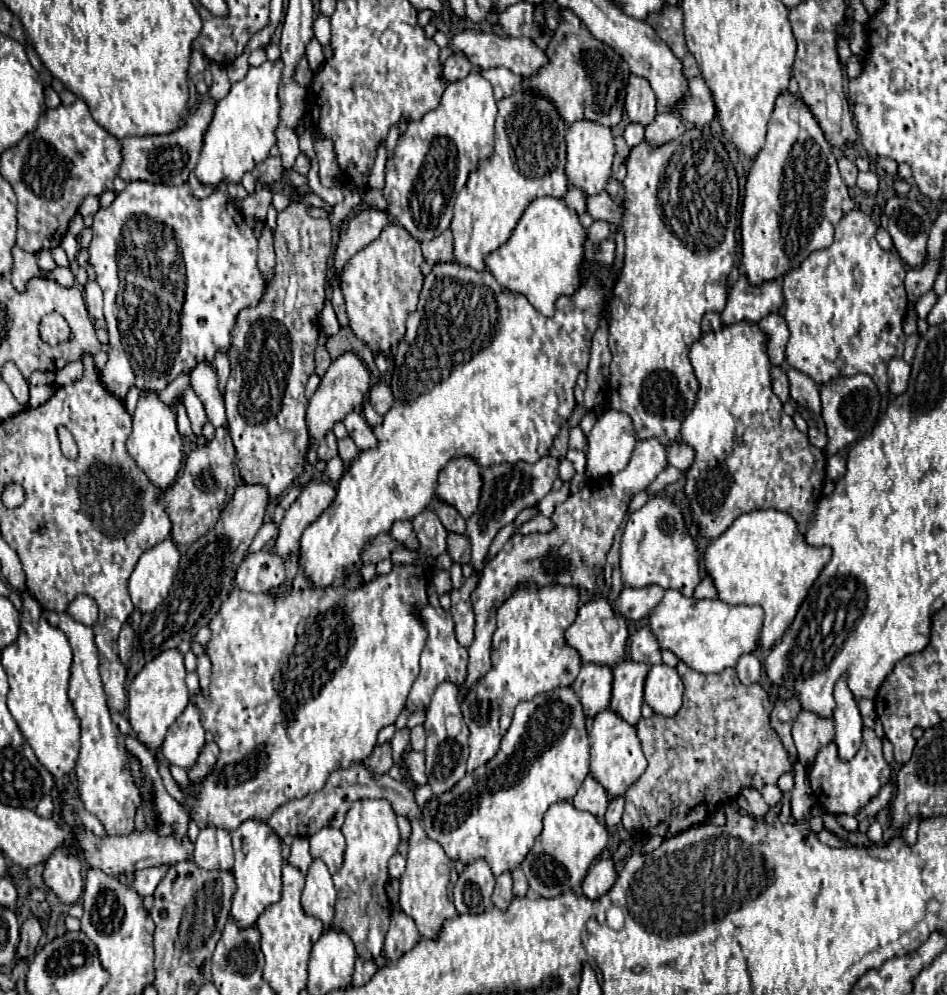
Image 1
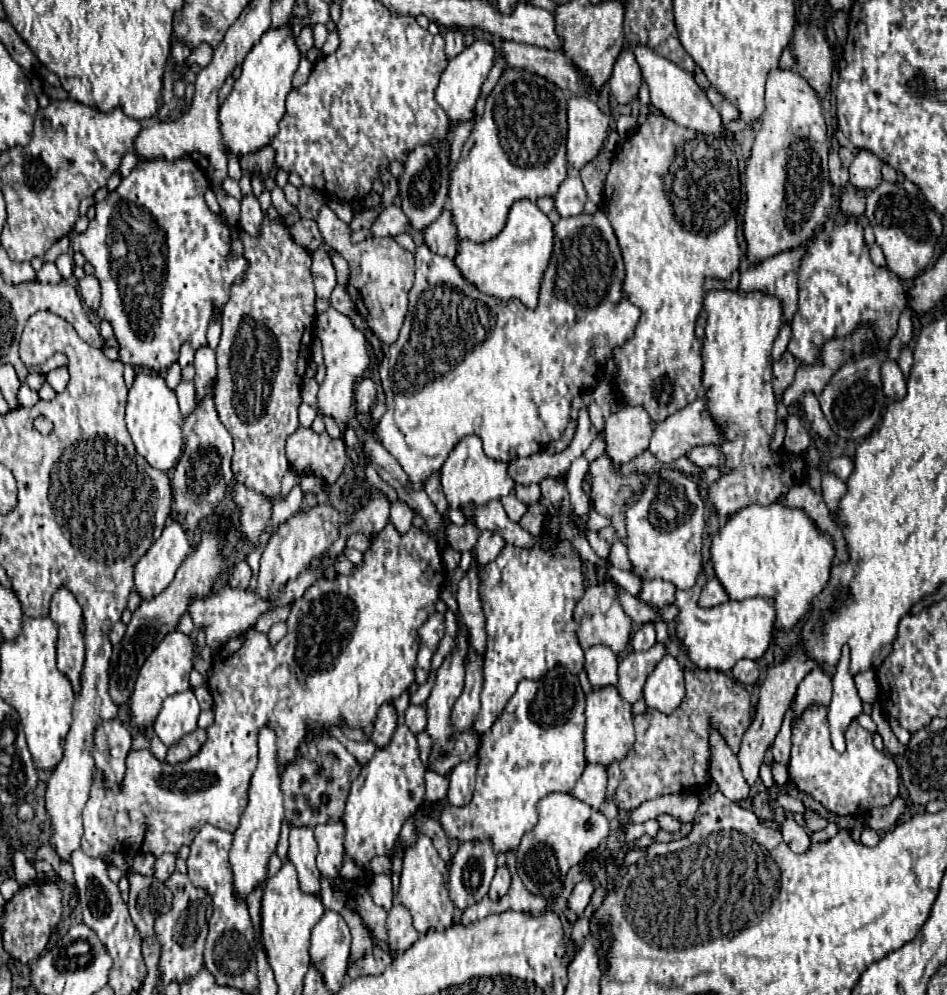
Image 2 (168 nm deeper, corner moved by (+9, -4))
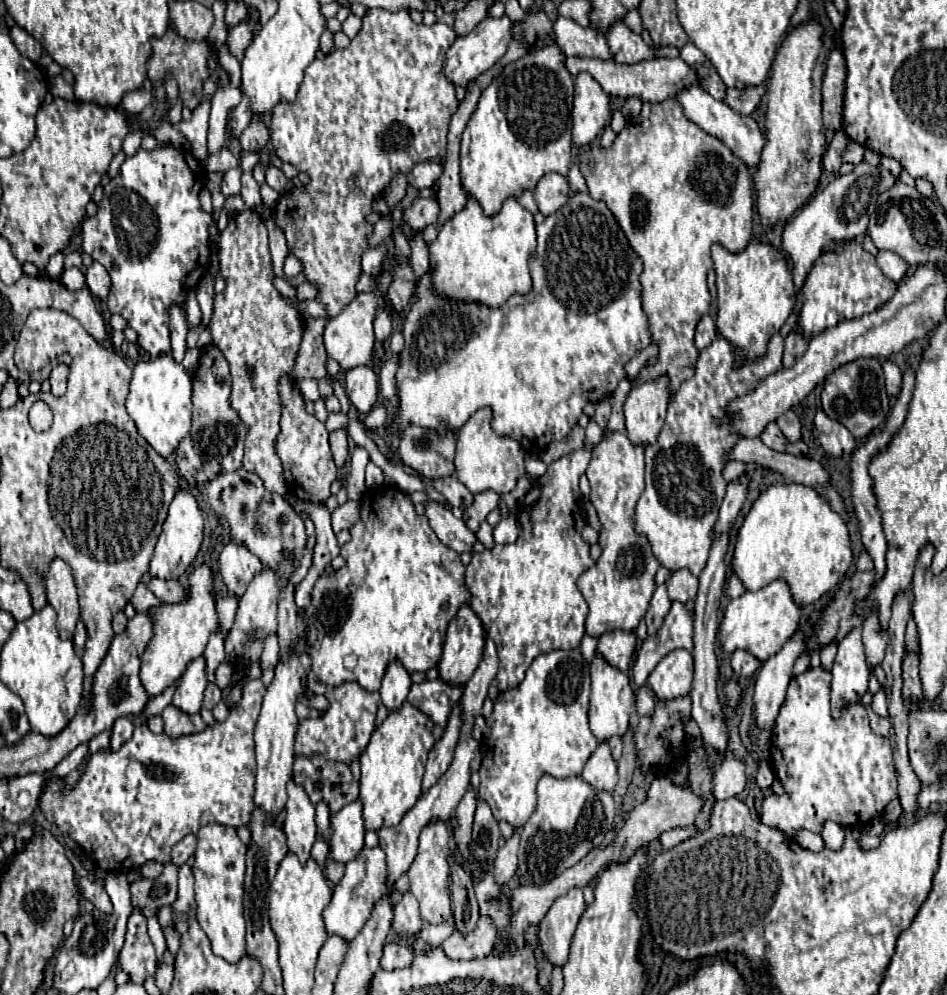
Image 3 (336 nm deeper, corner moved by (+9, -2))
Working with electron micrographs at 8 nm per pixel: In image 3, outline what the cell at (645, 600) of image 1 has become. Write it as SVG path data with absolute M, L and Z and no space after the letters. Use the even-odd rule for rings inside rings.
M679 570L679 572L671 574L671 578L665 582L665 586L667 586L667 594L669 594L671 602L687 602L689 598L691 600L695 598L699 580L695 576L691 576L691 572Z

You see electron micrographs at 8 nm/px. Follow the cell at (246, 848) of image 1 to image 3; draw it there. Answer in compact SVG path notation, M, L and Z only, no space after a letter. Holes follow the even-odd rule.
M305 640L299 642L299 656L291 656L287 664L277 664L275 680L267 688L263 698L263 708L259 720L255 724L255 750L257 750L257 772L255 772L255 808L263 810L265 824L277 822L279 812L285 808L287 802L287 782L291 780L291 764L293 764L293 740L297 730L297 716L295 716L295 702L301 690L301 676L309 670L309 656L305 654Z

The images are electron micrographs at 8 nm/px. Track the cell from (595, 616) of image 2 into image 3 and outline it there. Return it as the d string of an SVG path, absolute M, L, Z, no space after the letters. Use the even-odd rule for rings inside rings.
M613 432L599 442L599 448L593 448L591 456L593 458L587 468L587 480L591 486L589 498L603 524L599 534L603 554L593 568L583 572L583 576L577 580L577 588L589 606L585 634L599 638L611 630L631 632L637 628L655 592L653 578L659 562L655 560L647 540L643 540L643 536L635 536L633 532L633 508L645 488L643 448L631 448L631 442L625 434Z

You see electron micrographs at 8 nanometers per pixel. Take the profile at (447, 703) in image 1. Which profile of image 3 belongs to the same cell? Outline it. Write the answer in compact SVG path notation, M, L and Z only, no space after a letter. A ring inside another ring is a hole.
M463 604L451 620L443 642L443 654L437 664L439 678L449 686L465 686L481 660L483 640L485 630L481 620Z

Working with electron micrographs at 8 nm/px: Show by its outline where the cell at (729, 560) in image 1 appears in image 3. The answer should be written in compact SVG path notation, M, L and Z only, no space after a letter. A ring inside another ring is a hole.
M773 484L753 502L749 514L745 516L731 558L731 570L743 582L745 590L755 592L773 580L785 580L791 590L791 598L801 606L813 606L827 592L831 592L847 574L849 564L853 560L849 530L839 514L835 514L827 500L821 498L813 488L801 484Z

